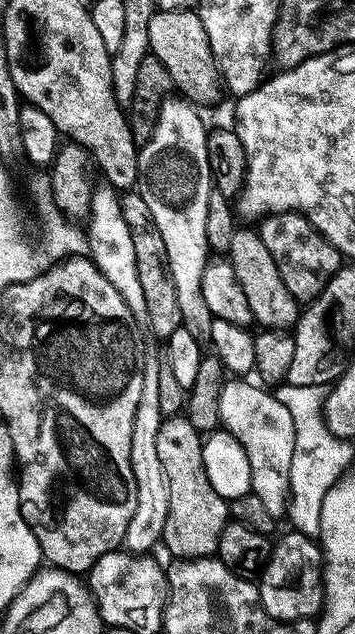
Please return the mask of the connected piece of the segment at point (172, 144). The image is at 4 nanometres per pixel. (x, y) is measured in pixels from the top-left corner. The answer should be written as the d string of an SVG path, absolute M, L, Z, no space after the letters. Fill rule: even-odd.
M183 96L165 98L158 112L154 136L139 147L136 186L150 208L150 216L166 247L168 267L177 293L181 325L201 344L212 339L214 316L202 295L202 276L210 261L206 240L207 208L214 191L210 160L207 159L209 127L200 119L201 111Z

